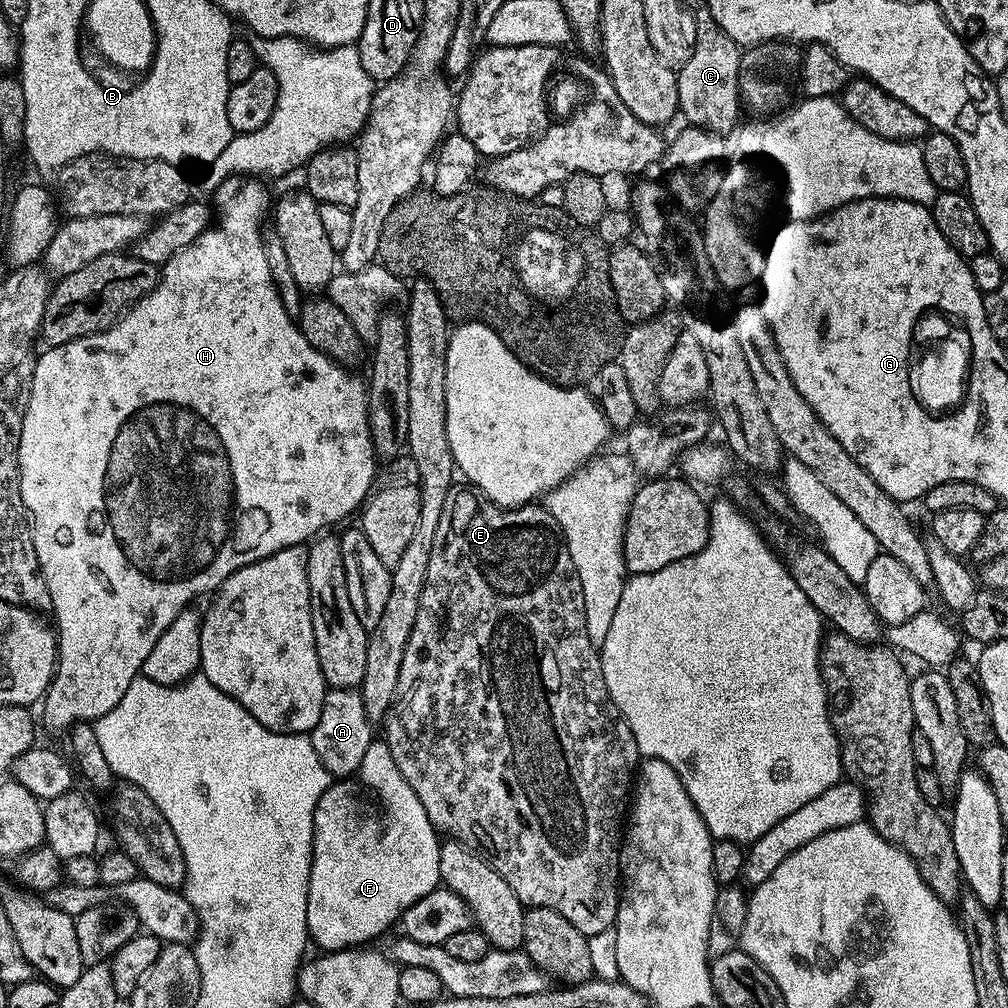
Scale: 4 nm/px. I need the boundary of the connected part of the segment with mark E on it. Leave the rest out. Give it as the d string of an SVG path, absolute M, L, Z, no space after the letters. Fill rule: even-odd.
M453 486L448 491L446 503L442 506L442 518L438 518L434 546L430 546L430 567L426 570L426 582L418 602L418 618L414 618L414 630L410 630L410 642L406 642L406 654L402 654L402 670L398 670L394 702L382 721L382 739L390 746L390 754L394 754L394 763L398 765L402 778L406 778L410 790L418 794L418 802L422 802L422 810L426 810L426 818L430 818L437 833L462 842L471 852L479 854L504 879L506 886L514 890L521 904L528 908L558 910L558 914L562 914L562 918L584 936L602 934L602 930L615 925L620 905L620 846L634 777L642 759L638 742L634 742L626 718L606 690L597 645L592 644L590 634L586 634L582 582L578 570L574 570L574 558L570 558L564 531L558 522L535 503L523 508L499 508L479 491L463 487Z

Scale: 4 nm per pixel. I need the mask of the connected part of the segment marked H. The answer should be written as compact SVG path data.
M231 176L222 186L218 186L214 193L214 220L211 226L204 231L193 244L178 250L174 258L170 258L160 268L160 280L150 290L148 296L143 296L137 303L133 304L119 320L115 320L109 328L102 330L98 334L83 336L77 340L66 342L57 348L45 347L44 353L34 360L34 386L30 390L30 406L26 410L26 418L22 422L22 438L20 439L20 489L22 490L22 502L30 517L32 525L32 541L34 550L38 554L38 562L42 574L46 578L46 586L50 590L50 602L52 603L51 615L56 616L54 620L54 631L58 637L58 663L56 674L52 677L51 684L48 685L47 692L42 697L44 704L44 724L52 732L67 733L68 729L75 724L85 722L95 722L102 714L110 714L118 702L124 700L127 688L133 678L140 675L142 662L150 655L150 650L154 650L154 642L162 638L162 630L178 618L178 614L183 608L189 607L199 596L207 597L215 593L220 583L230 574L234 574L242 566L258 562L270 554L274 554L283 548L289 548L295 544L304 544L311 541L317 534L323 533L331 524L336 524L339 520L344 520L352 511L355 513L367 501L373 491L372 479L376 476L376 464L378 457L372 445L372 435L368 425L368 389L365 381L356 376L348 377L349 369L345 365L335 361L331 356L322 354L300 332L299 323L290 314L286 314L286 306L282 306L282 298L278 298L278 290L270 278L270 266L266 266L266 250L264 249L264 236L260 232L260 223L264 220L264 215L269 215L270 200L268 204L268 192L264 189L265 181L260 178L249 178L247 176Z

